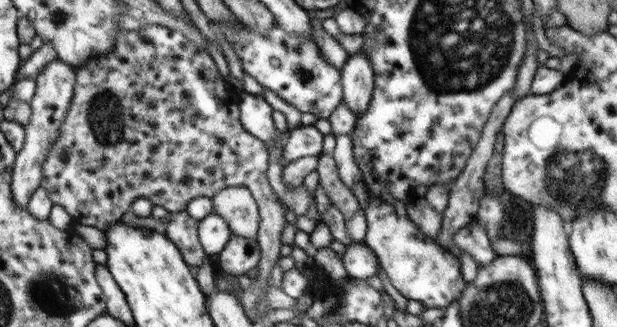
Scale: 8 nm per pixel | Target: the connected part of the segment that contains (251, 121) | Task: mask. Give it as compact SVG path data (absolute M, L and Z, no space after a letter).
M249 94L243 95L238 105L241 124L249 134L256 136L265 144L269 141L279 140L283 147L286 135L274 125L274 120L272 119L273 109L265 101L265 97Z

